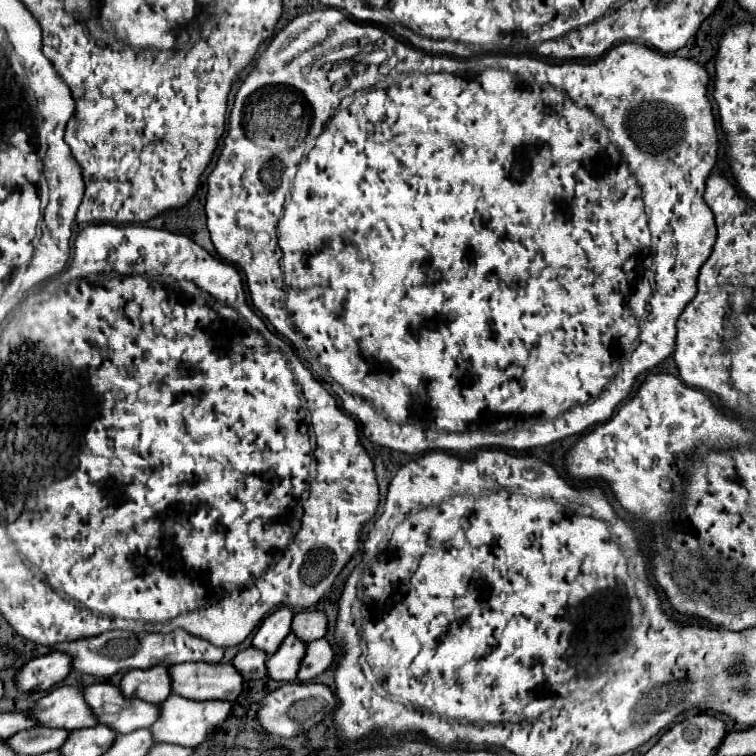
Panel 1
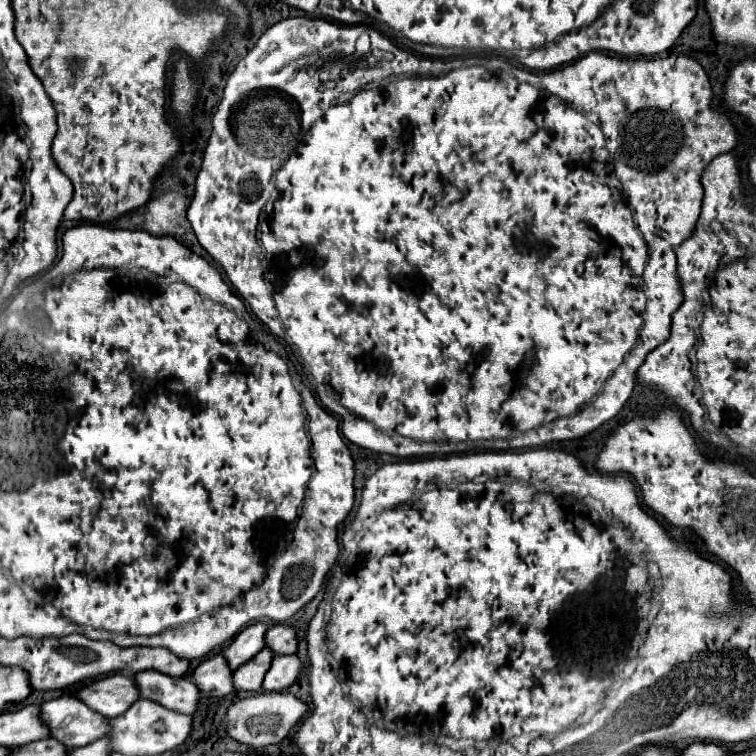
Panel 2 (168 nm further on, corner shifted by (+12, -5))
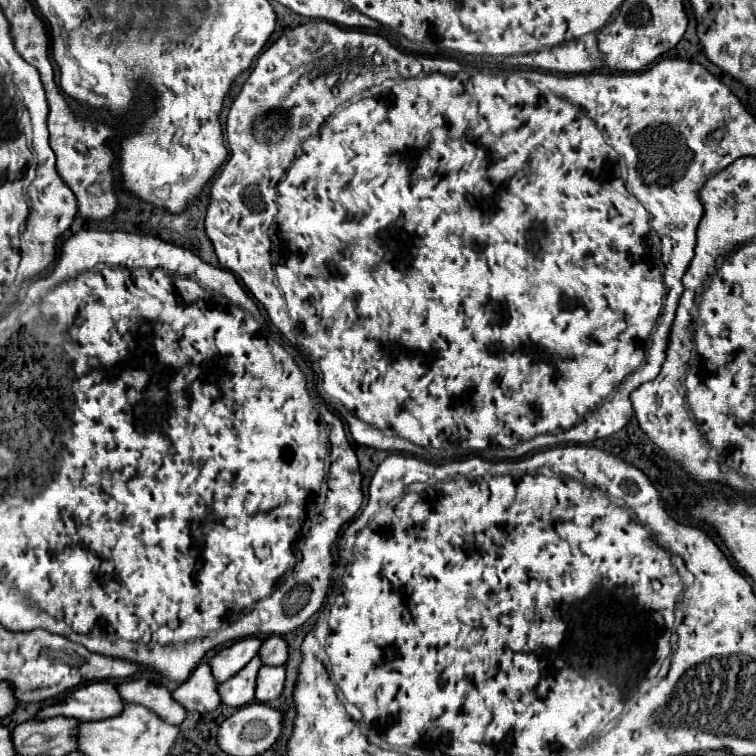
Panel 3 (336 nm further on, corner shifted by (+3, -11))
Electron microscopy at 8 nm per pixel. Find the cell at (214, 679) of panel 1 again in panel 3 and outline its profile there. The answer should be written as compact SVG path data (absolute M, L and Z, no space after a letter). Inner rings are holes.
M137 679L137 681L121 683L117 691L125 703L143 705L149 711L153 711L155 715L159 715L161 719L165 719L165 723L179 725L185 719L187 711L177 701L173 701L171 693L163 685L147 683L145 679Z

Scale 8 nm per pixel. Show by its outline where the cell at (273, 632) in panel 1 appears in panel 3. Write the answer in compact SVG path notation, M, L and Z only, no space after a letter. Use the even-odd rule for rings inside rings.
M249 637L249 639L241 639L237 643L233 643L231 647L221 649L217 655L213 655L209 659L209 665L211 665L211 671L217 679L217 683L223 683L229 677L233 677L235 673L239 673L259 653L259 647L261 647L261 639Z

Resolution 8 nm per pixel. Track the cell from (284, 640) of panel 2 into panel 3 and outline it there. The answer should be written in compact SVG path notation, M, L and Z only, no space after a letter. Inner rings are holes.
M277 635L267 637L261 643L259 657L263 665L283 665L287 661L287 643Z

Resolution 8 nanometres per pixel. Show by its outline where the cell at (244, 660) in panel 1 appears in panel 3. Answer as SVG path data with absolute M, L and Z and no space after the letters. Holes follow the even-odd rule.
M199 663L191 677L181 683L173 691L173 699L177 703L183 703L187 711L197 713L209 713L221 705L219 693L217 693L217 681L211 675L211 669L207 663Z

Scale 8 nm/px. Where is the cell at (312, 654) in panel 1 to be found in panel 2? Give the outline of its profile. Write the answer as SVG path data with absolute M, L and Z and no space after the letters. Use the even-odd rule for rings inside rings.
M276 655L272 659L272 669L264 677L264 691L284 691L296 683L302 671L302 661L298 655Z

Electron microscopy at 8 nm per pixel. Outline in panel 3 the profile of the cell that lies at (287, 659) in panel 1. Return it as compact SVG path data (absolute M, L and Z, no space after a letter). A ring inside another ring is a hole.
M253 657L237 675L219 685L221 703L227 707L241 707L253 701L255 697L255 679L261 669L261 659Z

